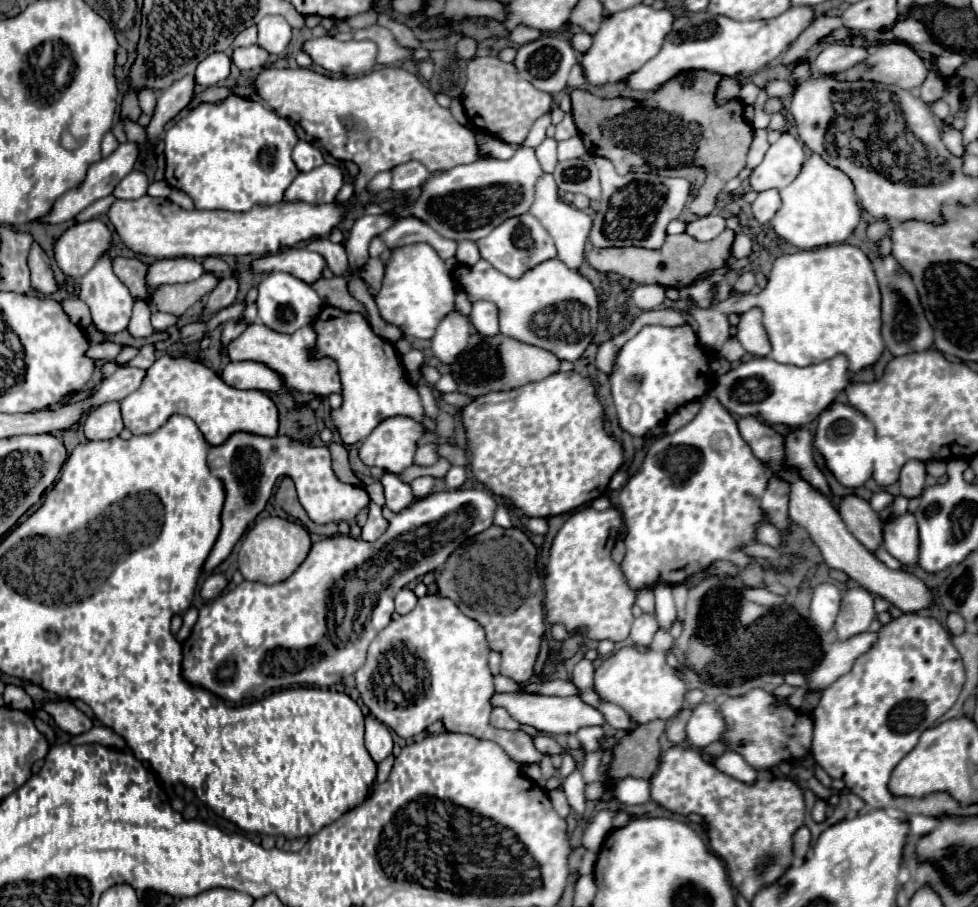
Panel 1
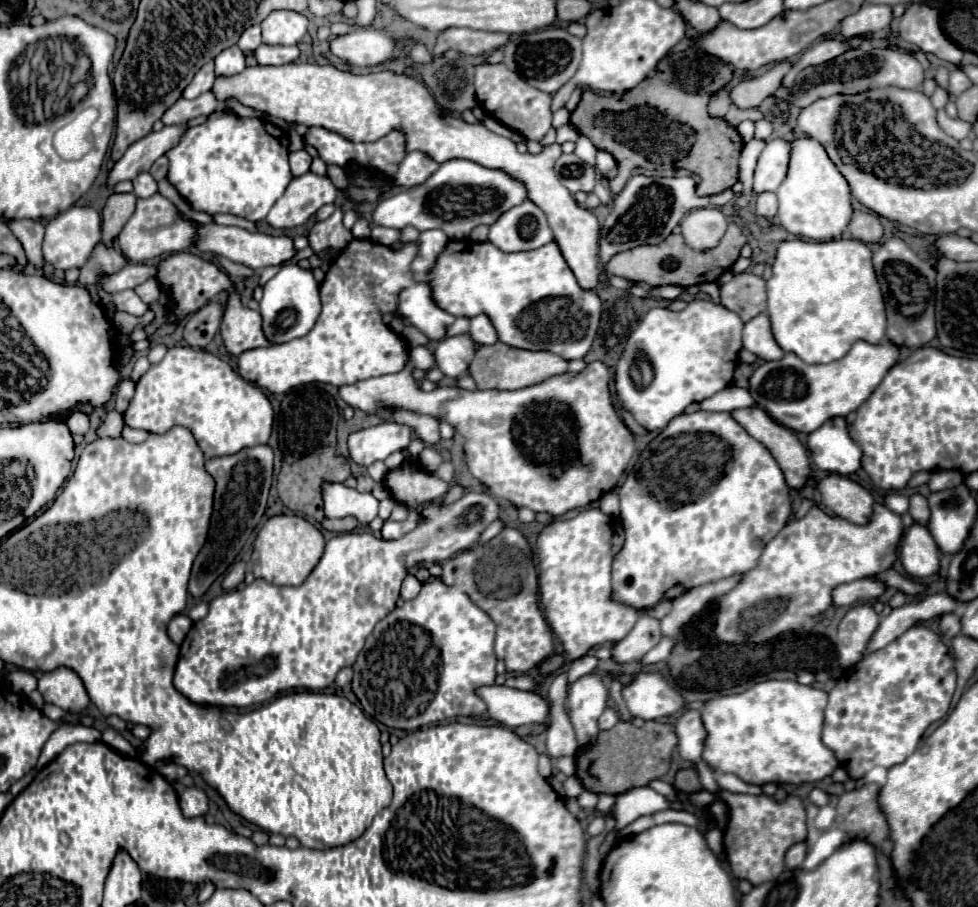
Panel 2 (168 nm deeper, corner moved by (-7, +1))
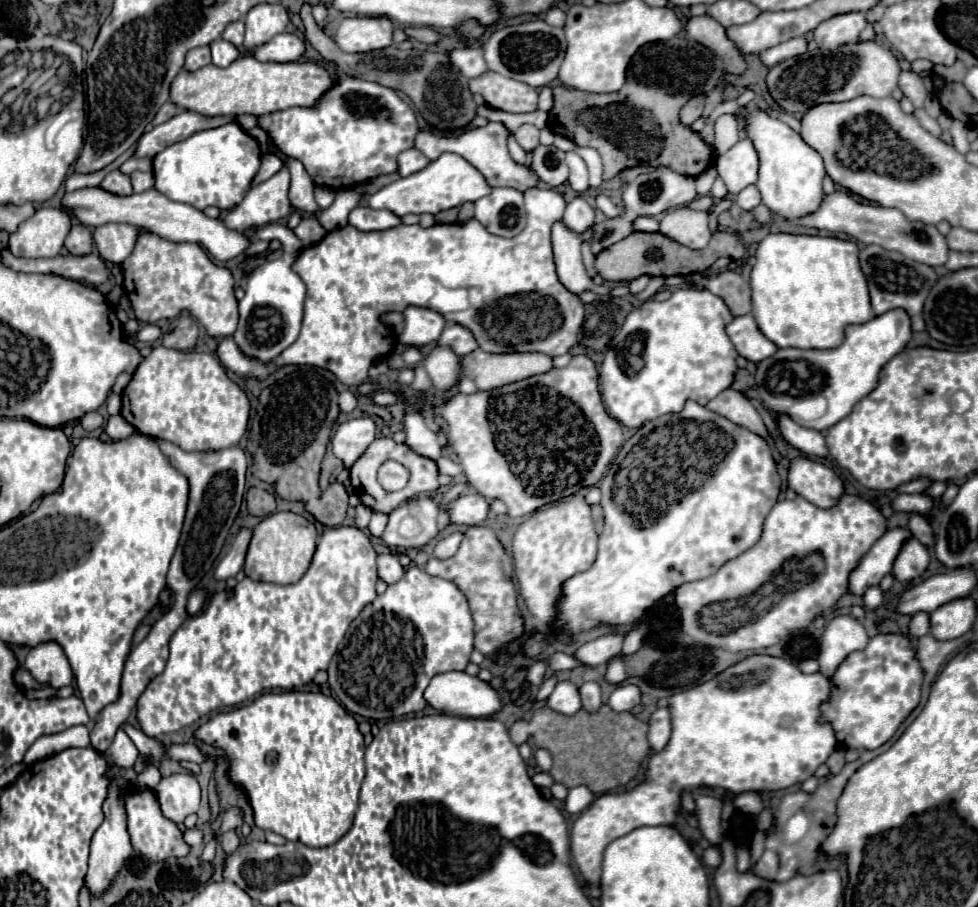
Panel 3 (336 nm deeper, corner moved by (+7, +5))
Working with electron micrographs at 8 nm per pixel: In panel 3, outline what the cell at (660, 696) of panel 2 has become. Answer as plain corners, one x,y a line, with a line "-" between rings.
627,684
627,686
617,686
609,698
609,706
615,712
625,712
625,710
633,710
635,706
641,704
641,690
639,686

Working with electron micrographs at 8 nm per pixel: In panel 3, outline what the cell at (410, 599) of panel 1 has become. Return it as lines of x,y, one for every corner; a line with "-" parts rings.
379,554
377,566
379,566
379,578
387,584
395,584
405,574
405,568
399,564
397,556
393,554

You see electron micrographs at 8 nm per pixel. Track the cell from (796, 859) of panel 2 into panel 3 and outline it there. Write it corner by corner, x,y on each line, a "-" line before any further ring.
765,850
763,856
757,860
755,864
755,872
759,876
765,876
767,880
773,880
777,876
779,870
779,856
775,850

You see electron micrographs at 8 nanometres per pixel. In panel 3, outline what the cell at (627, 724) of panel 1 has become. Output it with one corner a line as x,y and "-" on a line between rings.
565,680
565,682
559,682
553,690
553,694
547,698
547,706
553,708
555,712
559,714
565,714
565,716
573,716
581,710
581,694
579,694
579,688

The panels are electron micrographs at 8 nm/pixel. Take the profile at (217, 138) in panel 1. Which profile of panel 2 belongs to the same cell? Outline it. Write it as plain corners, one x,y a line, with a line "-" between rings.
213,112
205,124
189,128
181,142
167,152
167,158
169,182
189,202
191,210
209,216
235,214
259,222
293,180
285,132
263,120
235,118
223,112

